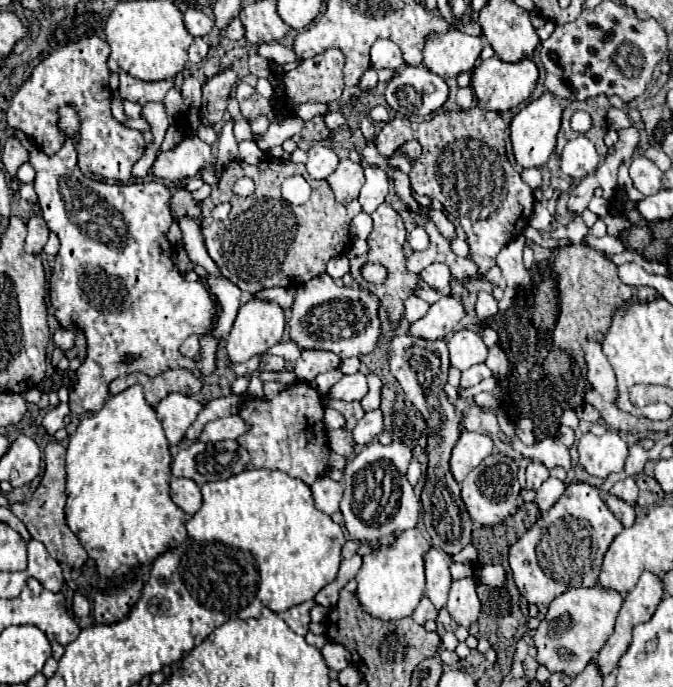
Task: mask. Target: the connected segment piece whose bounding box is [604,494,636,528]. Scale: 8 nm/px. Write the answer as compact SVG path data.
M610 494L604 496L604 502L608 504L608 508L614 512L614 516L616 516L626 528L630 528L630 526L634 524L634 520L636 520L636 510L634 510L634 506L630 506L630 504L626 504L624 500L620 500L620 498L616 498L616 496L610 496Z

